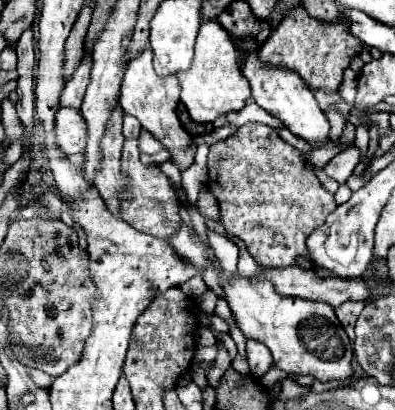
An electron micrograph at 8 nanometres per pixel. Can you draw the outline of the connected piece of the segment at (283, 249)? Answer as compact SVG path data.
M247 123L229 139L209 147L207 167L207 189L219 203L221 225L247 245L257 263L283 269L297 265L297 257L311 261L307 237L325 223L327 215L337 209L337 203L333 193L305 169L305 161L295 147L287 145L271 127Z

